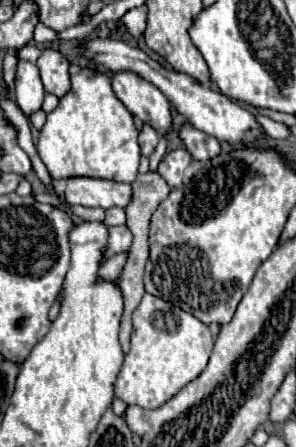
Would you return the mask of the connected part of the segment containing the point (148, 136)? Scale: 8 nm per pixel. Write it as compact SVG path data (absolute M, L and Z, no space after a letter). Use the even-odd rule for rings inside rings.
M144 123L144 127L140 129L140 135L138 135L138 143L140 143L142 155L148 157L148 155L154 151L156 143L158 143L158 133L156 133L156 129Z

